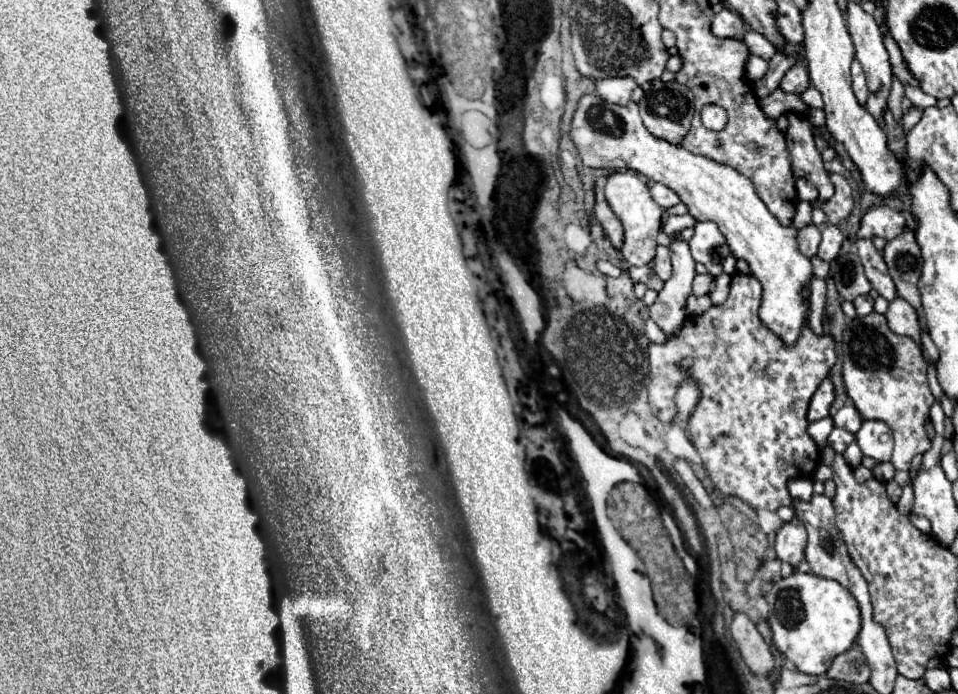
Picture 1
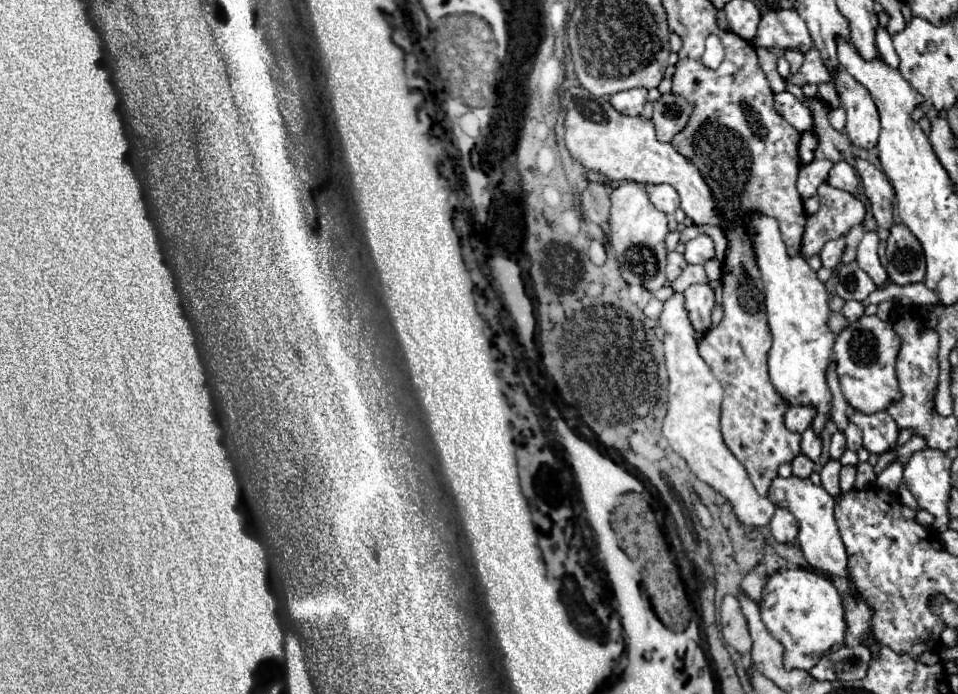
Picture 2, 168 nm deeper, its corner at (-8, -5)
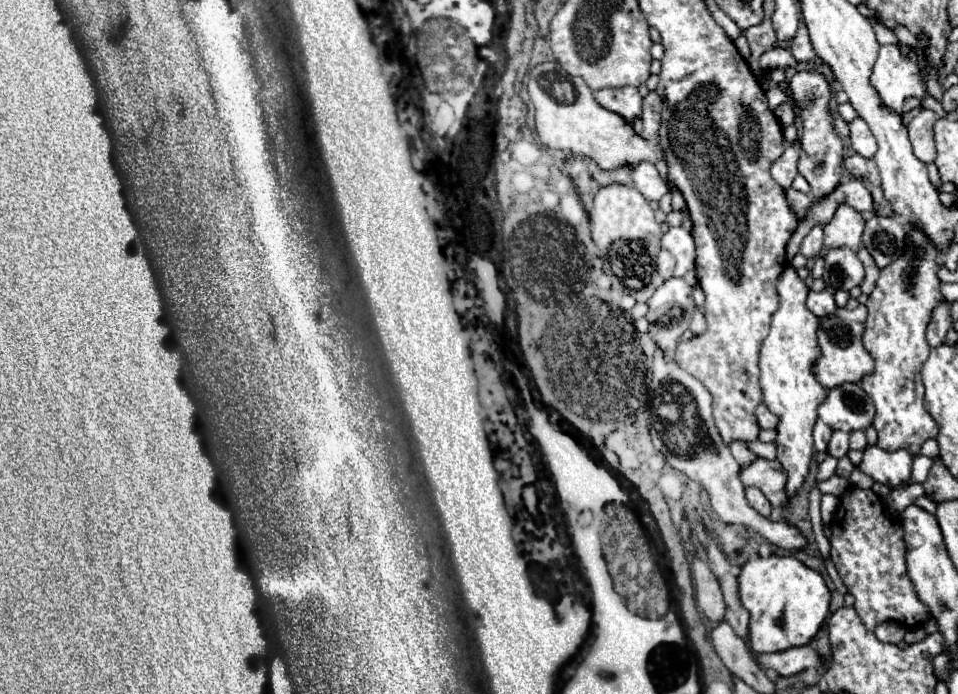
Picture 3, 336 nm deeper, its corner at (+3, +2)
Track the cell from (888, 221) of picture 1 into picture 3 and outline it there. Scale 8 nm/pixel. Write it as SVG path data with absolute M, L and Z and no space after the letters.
M850 155L844 159L844 167L856 177L856 179L864 179L868 175L866 169L866 159L862 159L862 155Z

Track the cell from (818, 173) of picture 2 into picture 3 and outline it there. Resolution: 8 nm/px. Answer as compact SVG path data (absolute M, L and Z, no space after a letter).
M790 145L784 149L784 153L772 163L772 177L784 187L788 189L794 181L794 177L798 175L798 147Z

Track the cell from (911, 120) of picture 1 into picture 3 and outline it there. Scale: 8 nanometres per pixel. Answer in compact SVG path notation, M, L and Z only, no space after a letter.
M920 111L908 125L908 139L912 143L914 155L922 163L934 161L934 139L930 135L930 127L934 125L936 113L934 111Z

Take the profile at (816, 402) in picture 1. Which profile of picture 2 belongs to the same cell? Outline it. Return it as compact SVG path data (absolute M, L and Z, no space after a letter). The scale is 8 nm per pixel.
M807 404L791 406L785 414L785 426L791 432L805 432L813 424L815 416L817 416L817 410L813 406L807 406Z

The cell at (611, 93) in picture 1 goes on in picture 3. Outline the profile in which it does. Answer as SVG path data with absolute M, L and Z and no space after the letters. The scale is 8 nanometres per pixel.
M636 87L602 89L596 93L596 101L604 109L618 113L628 125L634 125L634 119L642 115L642 97Z

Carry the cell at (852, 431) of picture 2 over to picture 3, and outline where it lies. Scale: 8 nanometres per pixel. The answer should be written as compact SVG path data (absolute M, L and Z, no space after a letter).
M834 431L832 433L832 439L830 439L830 443L828 443L828 449L826 449L826 453L828 455L832 455L832 457L836 457L836 459L840 459L840 457L844 457L846 453L848 453L848 433L846 431Z

